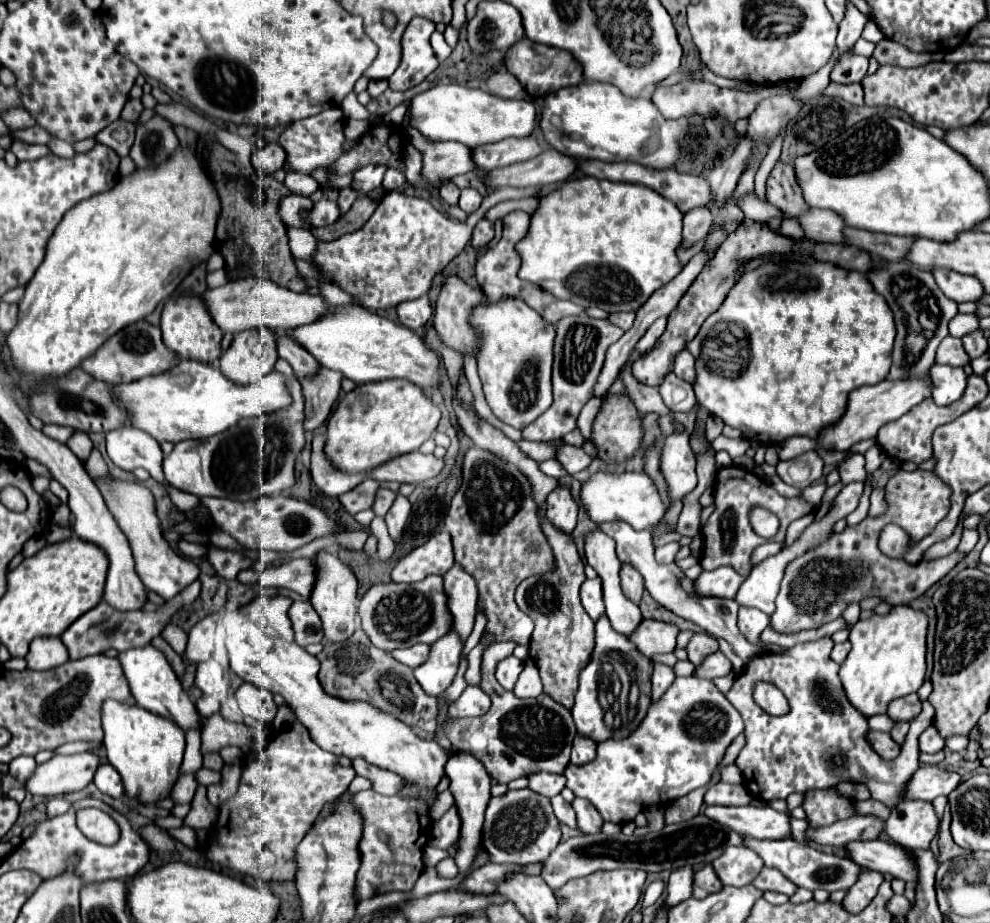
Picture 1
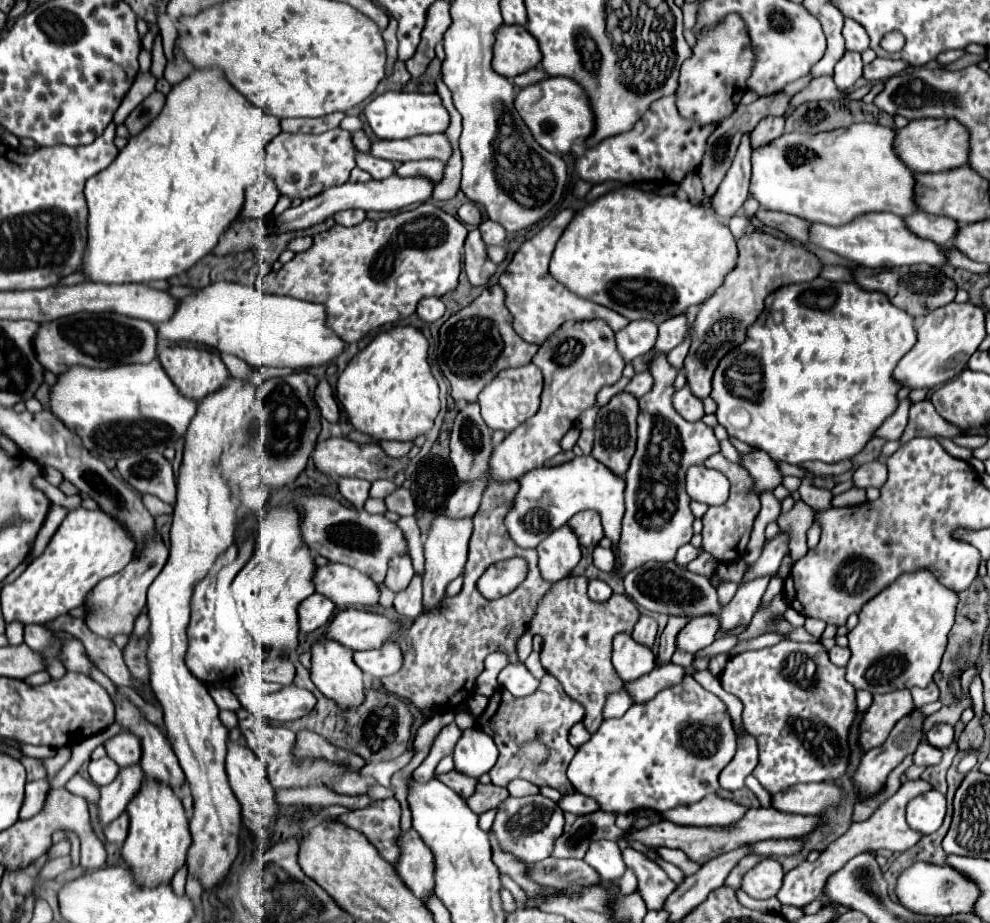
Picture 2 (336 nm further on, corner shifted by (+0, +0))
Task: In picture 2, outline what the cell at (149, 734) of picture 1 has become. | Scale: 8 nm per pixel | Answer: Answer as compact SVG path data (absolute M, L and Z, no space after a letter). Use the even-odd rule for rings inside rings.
M147 778L141 792L129 802L127 814L129 814L129 836L123 842L121 858L133 872L135 882L143 888L169 884L175 872L185 864L187 850L193 842L181 800L171 788L165 788Z

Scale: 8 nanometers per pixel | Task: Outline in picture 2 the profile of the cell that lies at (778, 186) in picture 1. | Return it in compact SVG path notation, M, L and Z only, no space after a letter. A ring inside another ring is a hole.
M763 118L755 130L751 132L751 144L753 148L759 148L761 144L767 144L769 140L775 140L777 136L783 134L783 126L785 126L785 118Z

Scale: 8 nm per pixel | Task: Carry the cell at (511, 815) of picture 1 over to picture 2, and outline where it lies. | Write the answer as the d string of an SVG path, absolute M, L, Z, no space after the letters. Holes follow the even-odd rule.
M541 794L523 796L523 798L509 796L499 806L499 812L497 812L497 818L495 818L491 830L495 832L501 848L505 848L507 852L513 852L513 856L517 856L519 860L535 864L551 854L555 840L563 832L563 824L565 824L563 810L559 808L557 802L553 802Z

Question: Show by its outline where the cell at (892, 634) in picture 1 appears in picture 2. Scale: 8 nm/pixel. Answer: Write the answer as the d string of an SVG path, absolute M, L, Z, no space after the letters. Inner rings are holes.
M925 568L899 576L861 608L857 614L859 624L847 634L851 650L847 682L871 694L913 686L925 688L941 664L947 634L955 622L957 602L957 592L943 586Z

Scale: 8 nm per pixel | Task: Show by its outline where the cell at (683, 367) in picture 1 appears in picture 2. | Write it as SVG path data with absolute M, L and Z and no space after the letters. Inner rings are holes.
M751 232L739 238L737 268L729 272L725 284L699 308L697 318L691 324L691 348L683 370L687 372L687 384L697 398L703 400L711 394L711 380L717 364L727 352L745 342L747 328L765 308L765 298L785 284L815 280L821 268L823 264L815 254L803 250L801 246L793 246L791 242L783 242L763 232Z

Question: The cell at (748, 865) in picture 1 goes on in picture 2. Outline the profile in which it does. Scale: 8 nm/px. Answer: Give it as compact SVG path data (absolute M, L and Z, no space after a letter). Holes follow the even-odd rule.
M765 858L761 864L757 864L753 870L749 870L743 876L743 884L741 888L757 900L767 900L777 896L777 892L783 886L783 868L777 860L773 858Z

